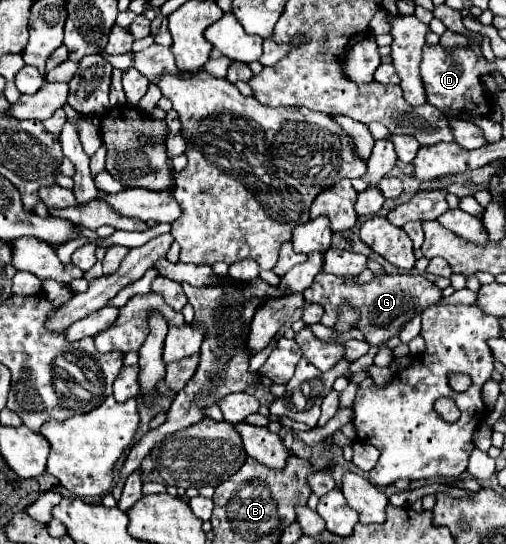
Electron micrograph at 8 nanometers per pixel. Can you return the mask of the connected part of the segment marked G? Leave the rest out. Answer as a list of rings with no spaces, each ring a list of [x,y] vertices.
[[[321,272],[315,276],[315,282],[307,288],[305,298],[307,302],[317,302],[325,308],[321,324],[327,328],[331,328],[331,324],[337,324],[339,306],[349,304],[353,310],[359,312],[357,330],[363,332],[365,340],[371,346],[377,346],[387,342],[391,336],[397,336],[415,314],[435,304],[441,298],[441,290],[431,280],[419,274],[381,274],[379,278],[367,284],[355,284],[353,278],[337,278],[333,274]]]

